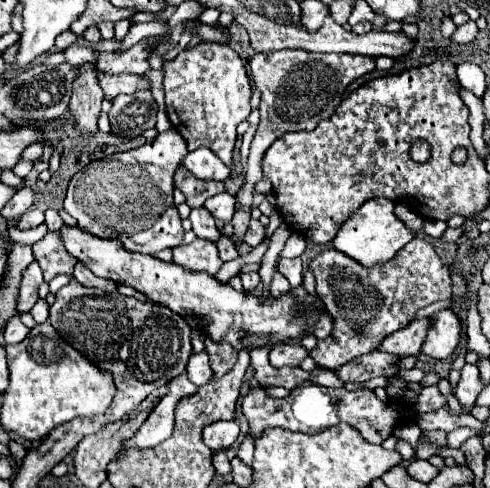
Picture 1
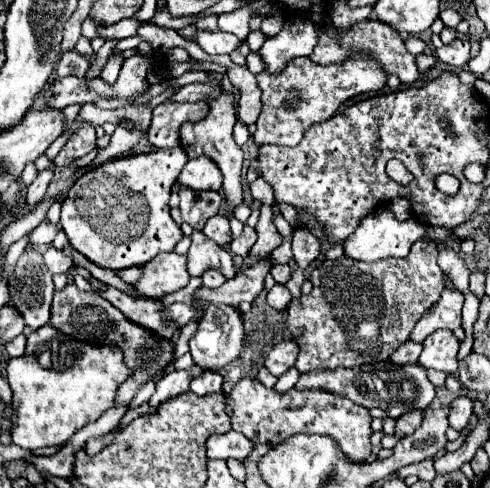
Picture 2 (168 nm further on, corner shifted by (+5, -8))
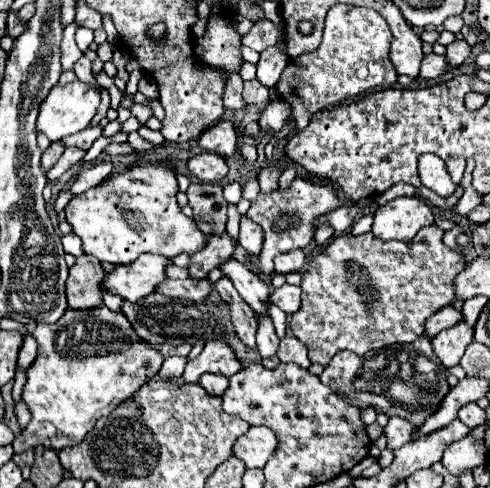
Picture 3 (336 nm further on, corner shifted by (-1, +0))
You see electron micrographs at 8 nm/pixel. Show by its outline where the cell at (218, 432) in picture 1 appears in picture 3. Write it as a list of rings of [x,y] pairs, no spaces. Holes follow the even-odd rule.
[[[258,426],[250,428],[248,434],[234,444],[234,456],[244,460],[246,468],[264,468],[276,448],[278,448],[276,434],[266,426]]]

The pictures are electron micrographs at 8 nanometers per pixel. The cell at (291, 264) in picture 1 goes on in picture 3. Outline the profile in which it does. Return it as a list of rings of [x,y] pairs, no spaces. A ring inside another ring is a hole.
[[[294,250],[294,252],[286,252],[286,254],[278,254],[274,258],[274,270],[278,274],[290,274],[290,272],[300,272],[304,268],[304,252],[302,250]]]

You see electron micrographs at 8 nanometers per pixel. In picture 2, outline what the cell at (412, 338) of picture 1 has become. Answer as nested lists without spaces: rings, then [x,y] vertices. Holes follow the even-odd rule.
[[[444,290],[442,298],[428,312],[424,312],[424,316],[416,322],[416,326],[410,334],[410,340],[424,342],[424,338],[428,334],[432,334],[434,330],[440,330],[440,328],[456,330],[462,322],[462,304],[464,304],[462,292]]]

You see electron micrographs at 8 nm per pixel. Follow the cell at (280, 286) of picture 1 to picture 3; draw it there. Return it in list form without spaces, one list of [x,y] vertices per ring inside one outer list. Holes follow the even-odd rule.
[[[284,284],[282,288],[278,288],[270,294],[270,302],[276,304],[278,308],[282,308],[286,314],[298,312],[298,308],[300,308],[300,286]]]

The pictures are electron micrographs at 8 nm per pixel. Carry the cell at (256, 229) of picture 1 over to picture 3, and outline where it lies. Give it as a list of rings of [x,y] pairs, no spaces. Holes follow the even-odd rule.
[[[242,216],[242,222],[240,222],[240,238],[238,238],[238,244],[258,256],[258,252],[262,250],[262,228],[258,228],[258,224],[254,224],[252,220],[248,220],[246,216]]]

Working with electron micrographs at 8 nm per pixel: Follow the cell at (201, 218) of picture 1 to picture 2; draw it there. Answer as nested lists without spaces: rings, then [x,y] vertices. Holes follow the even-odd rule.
[[[192,232],[192,246],[188,250],[188,272],[190,276],[202,276],[206,268],[220,268],[230,280],[236,272],[230,254],[204,238],[204,232]]]

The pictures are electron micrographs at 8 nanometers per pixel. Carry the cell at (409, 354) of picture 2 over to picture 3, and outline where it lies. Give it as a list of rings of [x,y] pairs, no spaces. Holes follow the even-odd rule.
[[[454,306],[442,308],[442,312],[436,312],[432,318],[428,318],[424,334],[436,336],[438,332],[442,332],[442,330],[446,330],[446,328],[450,328],[450,326],[462,322],[462,320],[464,320],[464,314],[460,310],[456,310]]]

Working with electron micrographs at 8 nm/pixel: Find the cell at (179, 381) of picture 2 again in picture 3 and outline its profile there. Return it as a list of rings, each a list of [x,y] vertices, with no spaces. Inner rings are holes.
[[[208,340],[204,350],[200,352],[200,356],[196,356],[194,360],[190,360],[184,368],[184,382],[198,382],[198,378],[204,372],[212,372],[212,374],[222,374],[226,378],[230,378],[232,374],[240,372],[244,366],[240,364],[240,360],[236,358],[232,346],[224,340]]]

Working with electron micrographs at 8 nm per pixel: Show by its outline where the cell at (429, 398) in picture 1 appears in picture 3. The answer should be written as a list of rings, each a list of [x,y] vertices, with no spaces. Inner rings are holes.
[[[394,416],[384,426],[384,434],[386,434],[386,440],[388,440],[386,446],[390,450],[398,450],[400,446],[404,446],[406,442],[412,440],[412,424],[408,420],[402,420],[402,418]]]

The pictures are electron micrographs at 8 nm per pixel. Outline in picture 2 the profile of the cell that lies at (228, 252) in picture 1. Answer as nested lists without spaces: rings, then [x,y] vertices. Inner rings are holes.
[[[208,268],[204,274],[202,274],[202,284],[208,286],[208,288],[218,288],[220,284],[224,284],[224,276],[218,268]]]

